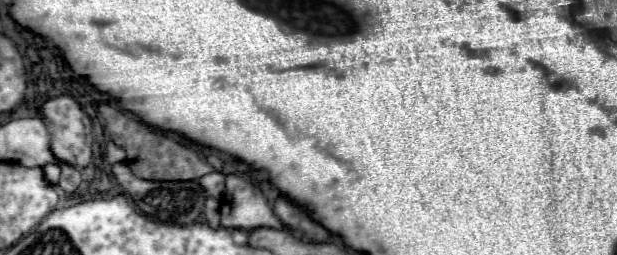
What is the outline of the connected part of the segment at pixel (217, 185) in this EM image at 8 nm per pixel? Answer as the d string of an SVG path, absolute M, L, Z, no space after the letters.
M213 172L211 176L205 176L205 178L201 178L201 180L205 180L205 182L201 182L203 184L203 188L205 188L205 192L211 196L211 198L217 198L217 196L221 196L221 192L223 192L223 174L217 174L217 172Z

